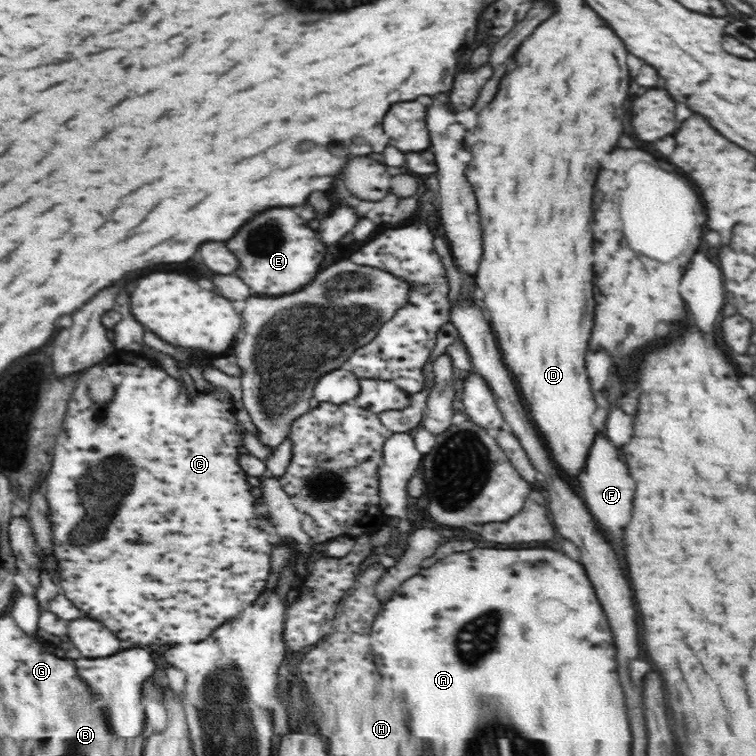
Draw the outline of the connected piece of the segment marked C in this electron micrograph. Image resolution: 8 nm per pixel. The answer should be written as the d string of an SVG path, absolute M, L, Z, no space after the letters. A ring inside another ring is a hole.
M110 364L110 366L92 366L82 376L79 375L72 394L67 398L61 431L57 434L52 459L50 478L46 478L45 495L49 504L51 520L53 558L58 564L57 585L74 606L86 612L90 618L102 622L112 630L120 640L132 640L136 644L174 644L174 642L200 642L212 634L228 620L242 616L242 612L261 596L270 574L270 558L273 546L268 535L258 528L262 520L254 514L255 497L252 498L250 485L246 482L246 473L238 466L237 454L240 448L238 424L234 418L234 406L218 392L202 392L194 398L188 398L186 390L158 368L138 368L134 364ZM96 378L106 378L114 384L112 400L104 406L98 406L90 396L90 386Z

